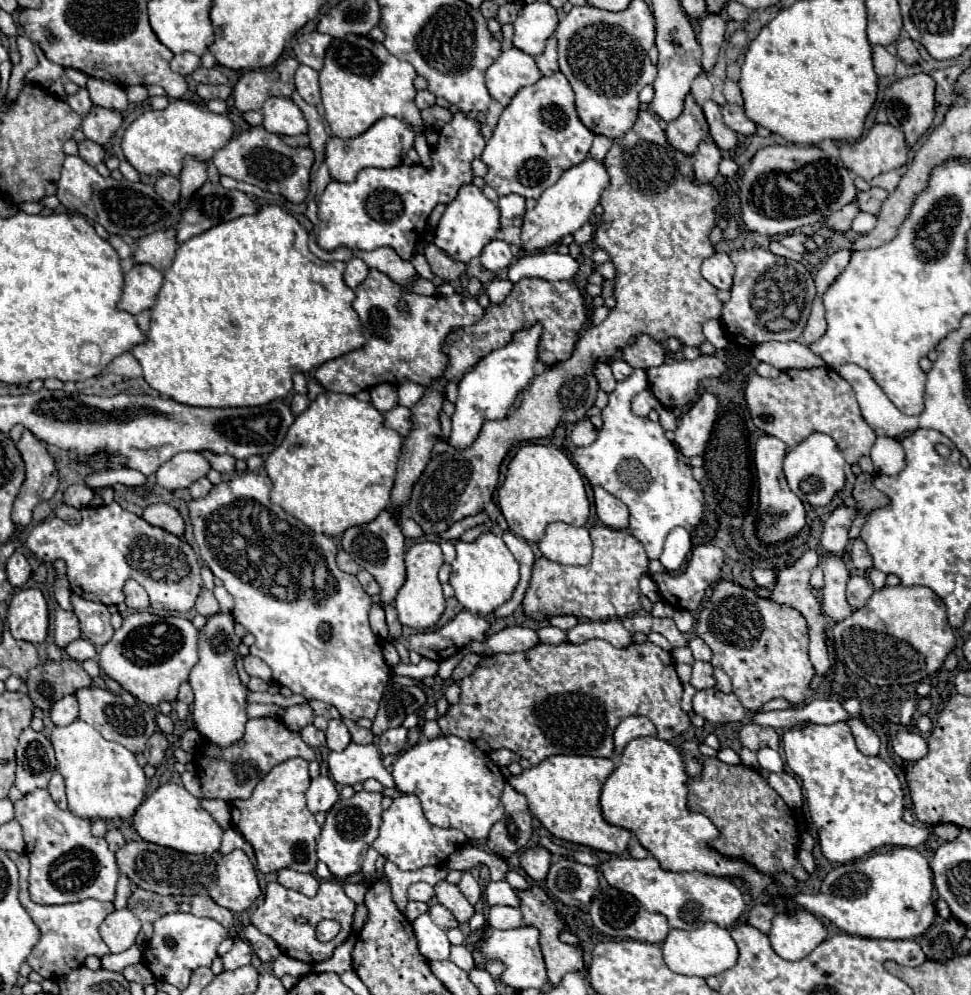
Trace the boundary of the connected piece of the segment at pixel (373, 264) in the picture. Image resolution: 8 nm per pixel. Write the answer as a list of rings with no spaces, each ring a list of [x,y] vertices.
[[[381,247],[375,251],[353,251],[355,257],[363,259],[371,269],[379,269],[381,273],[389,275],[397,283],[405,283],[409,277],[413,279],[417,273],[409,261],[403,261],[391,247]]]

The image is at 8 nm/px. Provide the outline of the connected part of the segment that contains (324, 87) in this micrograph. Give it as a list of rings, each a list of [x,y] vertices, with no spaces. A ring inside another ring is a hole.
[[[353,33],[333,39],[325,53],[325,65],[319,71],[325,119],[333,135],[341,139],[357,137],[365,133],[375,121],[387,115],[397,117],[415,131],[415,151],[423,161],[421,165],[431,167],[427,127],[423,125],[421,111],[415,105],[415,87],[413,87],[415,77],[417,73],[413,65],[391,55],[379,41],[373,41],[363,35],[353,35]]]

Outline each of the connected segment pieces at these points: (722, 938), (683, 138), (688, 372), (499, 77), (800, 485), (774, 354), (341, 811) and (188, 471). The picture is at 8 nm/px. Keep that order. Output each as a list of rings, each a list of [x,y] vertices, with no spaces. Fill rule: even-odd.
[[[707,921],[703,927],[693,929],[693,931],[671,929],[663,943],[663,955],[665,955],[665,963],[671,971],[705,979],[709,975],[719,975],[719,973],[731,969],[737,963],[739,953],[737,953],[737,943],[729,935],[729,929],[723,929],[717,923]]]
[[[691,95],[685,99],[683,113],[671,121],[665,129],[667,141],[681,153],[691,155],[697,151],[697,145],[701,141],[709,141],[709,125],[705,121],[703,109],[693,101]]]
[[[699,355],[697,359],[681,359],[647,369],[647,381],[653,395],[667,409],[675,409],[695,401],[699,381],[705,377],[723,375],[725,365],[713,355]]]
[[[515,47],[503,51],[499,59],[487,69],[487,89],[495,101],[503,107],[509,105],[513,95],[527,85],[533,85],[541,79],[541,73],[535,65],[535,59]]]
[[[811,433],[805,441],[801,441],[797,447],[789,449],[783,461],[783,471],[789,483],[789,489],[805,503],[811,503],[815,507],[829,505],[837,491],[845,485],[845,471],[843,471],[845,459],[839,451],[837,443],[825,435],[825,433]]]
[[[765,341],[753,349],[753,355],[759,361],[777,367],[779,371],[825,367],[825,361],[821,361],[821,357],[817,357],[807,345],[799,341]]]
[[[361,791],[355,793],[351,799],[337,801],[333,809],[327,811],[327,819],[321,829],[321,837],[317,841],[317,857],[329,867],[329,871],[337,879],[351,877],[361,869],[369,845],[377,839],[377,829],[381,825],[381,811],[383,811],[381,799],[383,793]]]
[[[177,453],[177,457],[171,457],[157,469],[157,485],[175,491],[175,489],[185,489],[199,477],[205,477],[207,471],[211,469],[209,461],[199,455],[199,453]]]

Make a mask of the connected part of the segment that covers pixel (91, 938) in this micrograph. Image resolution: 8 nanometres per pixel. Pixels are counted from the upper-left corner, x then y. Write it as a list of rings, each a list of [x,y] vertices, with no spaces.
[[[19,855],[19,859],[15,863],[19,869],[19,901],[41,931],[39,943],[33,947],[31,955],[27,957],[27,963],[31,965],[33,971],[37,971],[45,979],[61,979],[67,971],[71,973],[73,969],[81,967],[85,957],[89,957],[89,955],[105,957],[111,953],[99,935],[99,925],[115,909],[113,903],[85,899],[85,901],[69,903],[69,905],[37,905],[31,901],[29,891],[27,891],[29,859],[25,855]]]

